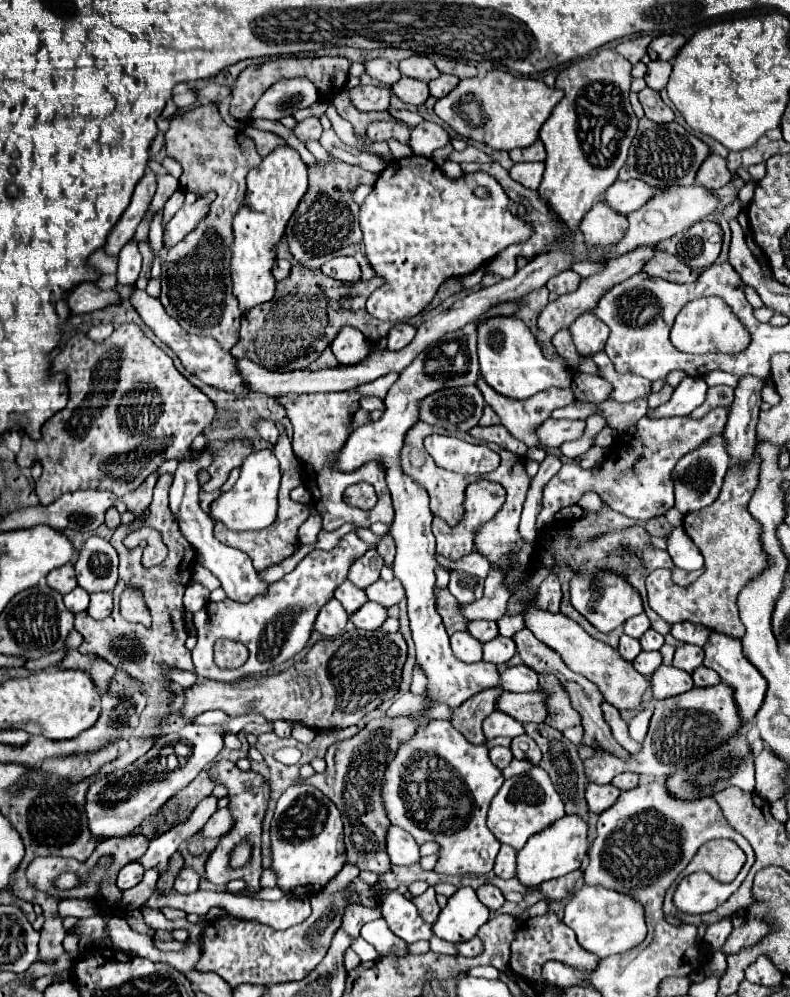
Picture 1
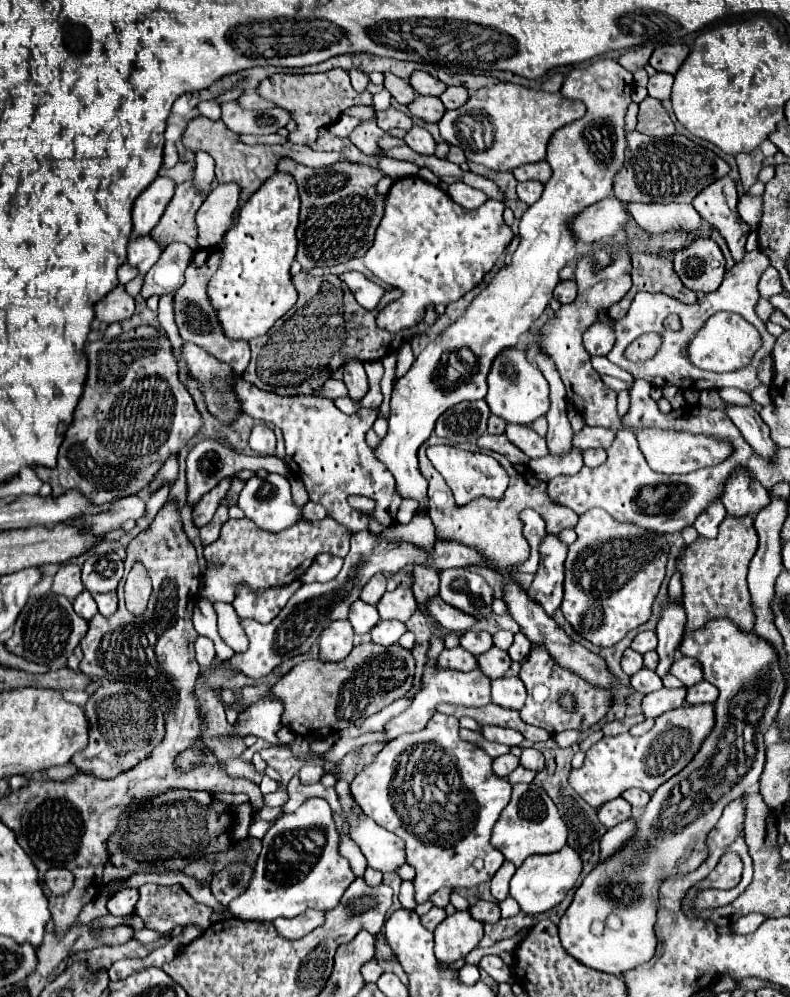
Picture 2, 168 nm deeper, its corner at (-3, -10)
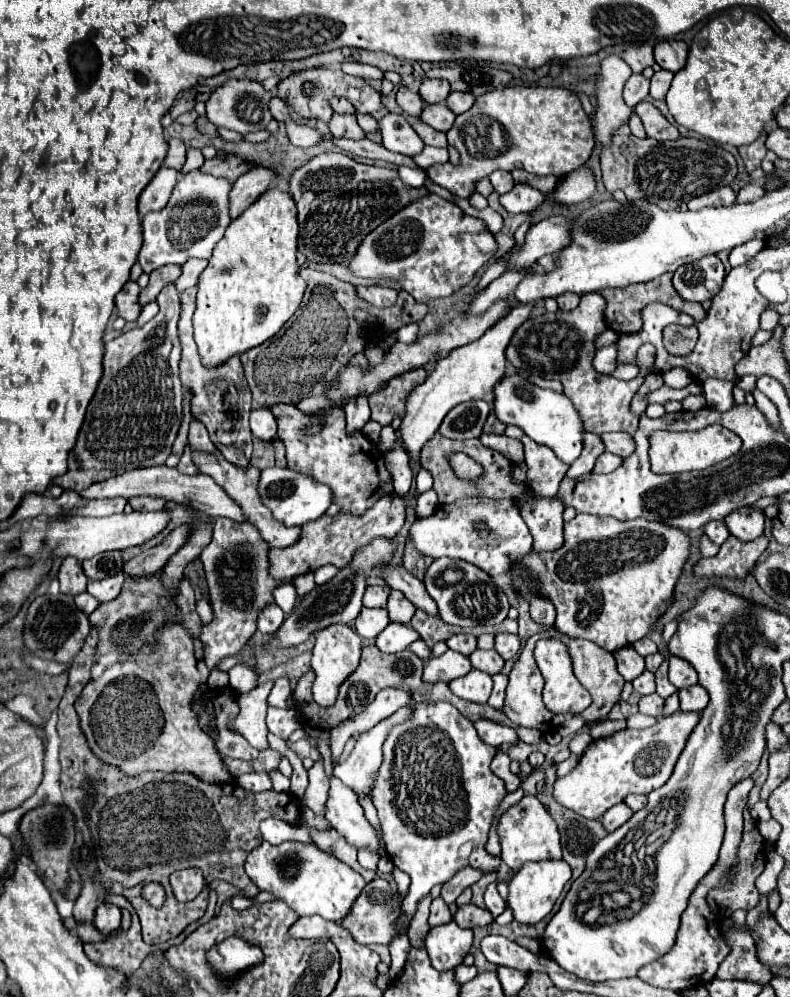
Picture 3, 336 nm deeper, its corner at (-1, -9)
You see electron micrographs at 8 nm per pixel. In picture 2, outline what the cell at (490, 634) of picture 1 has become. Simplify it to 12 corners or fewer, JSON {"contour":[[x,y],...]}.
{"contour":[[468,631],[460,647],[472,655],[482,655],[492,647],[486,631]]}

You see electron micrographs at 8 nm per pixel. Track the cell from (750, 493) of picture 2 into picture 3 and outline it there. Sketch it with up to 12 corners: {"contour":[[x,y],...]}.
{"contour":[[742,506],[724,518],[730,534],[754,540],[764,532],[764,512]]}

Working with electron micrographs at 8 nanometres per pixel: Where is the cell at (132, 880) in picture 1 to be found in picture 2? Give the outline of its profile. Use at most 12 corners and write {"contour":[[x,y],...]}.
{"contour":[[122,889],[108,901],[108,913],[134,911],[138,889]]}

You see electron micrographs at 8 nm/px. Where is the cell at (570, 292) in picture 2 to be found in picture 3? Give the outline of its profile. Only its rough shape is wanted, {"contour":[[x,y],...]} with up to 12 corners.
{"contour":[[560,294],[560,310],[572,310],[578,306],[578,294]]}

